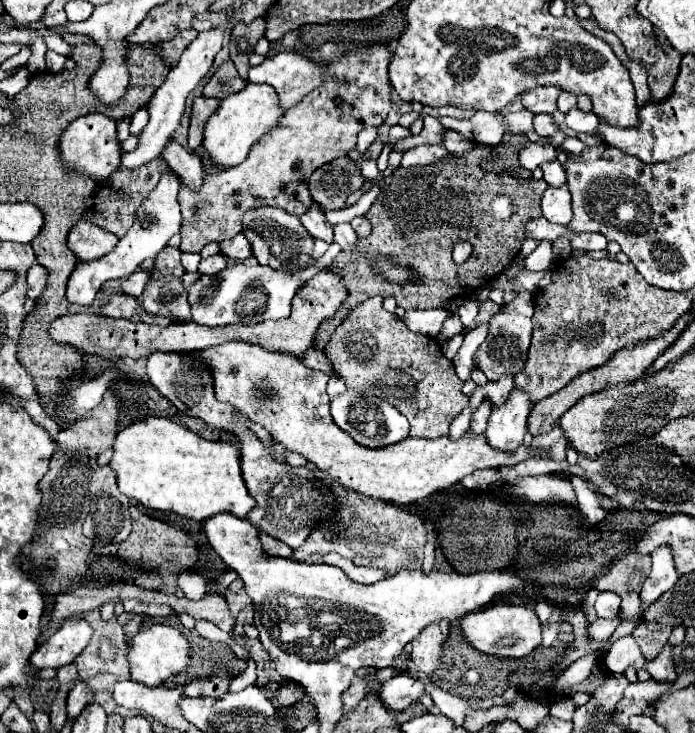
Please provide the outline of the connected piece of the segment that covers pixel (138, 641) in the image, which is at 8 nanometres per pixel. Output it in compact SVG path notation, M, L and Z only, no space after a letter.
M152 624L148 628L138 628L138 634L132 638L130 648L122 648L122 654L130 662L130 676L134 682L144 686L162 686L168 678L184 672L190 664L190 644L188 640L172 626Z

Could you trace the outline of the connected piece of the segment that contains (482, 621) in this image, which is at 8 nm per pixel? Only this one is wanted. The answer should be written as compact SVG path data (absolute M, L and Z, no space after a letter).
M498 604L488 606L476 612L470 612L462 618L462 632L466 640L480 652L492 656L508 656L508 658L524 658L534 652L542 642L542 624L534 610L526 606L512 606L512 604Z

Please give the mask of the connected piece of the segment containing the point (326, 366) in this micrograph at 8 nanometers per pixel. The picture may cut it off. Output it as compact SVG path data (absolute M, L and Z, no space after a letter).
M310 348L308 350L308 354L304 354L304 360L302 360L308 368L314 368L314 370L324 370L324 374L328 374L328 376L334 376L334 370L332 370L332 364L330 364L330 360L326 358L326 354L324 352L316 352L314 348Z

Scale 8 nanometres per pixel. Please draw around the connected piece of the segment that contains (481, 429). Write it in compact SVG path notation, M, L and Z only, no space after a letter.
M490 400L484 402L484 404L480 404L480 408L476 409L470 423L470 429L473 434L479 435L485 432L490 412L492 412Z

